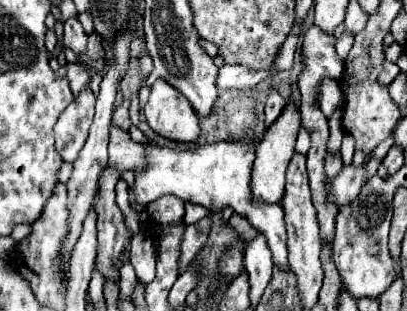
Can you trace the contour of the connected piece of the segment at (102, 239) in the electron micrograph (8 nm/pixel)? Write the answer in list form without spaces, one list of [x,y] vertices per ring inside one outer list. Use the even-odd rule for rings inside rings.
[[[105,168],[99,178],[101,194],[95,200],[97,210],[97,258],[95,268],[103,274],[103,278],[119,282],[119,270],[115,266],[123,244],[125,244],[125,224],[123,214],[115,204],[115,184],[119,180],[119,172],[113,168]]]

